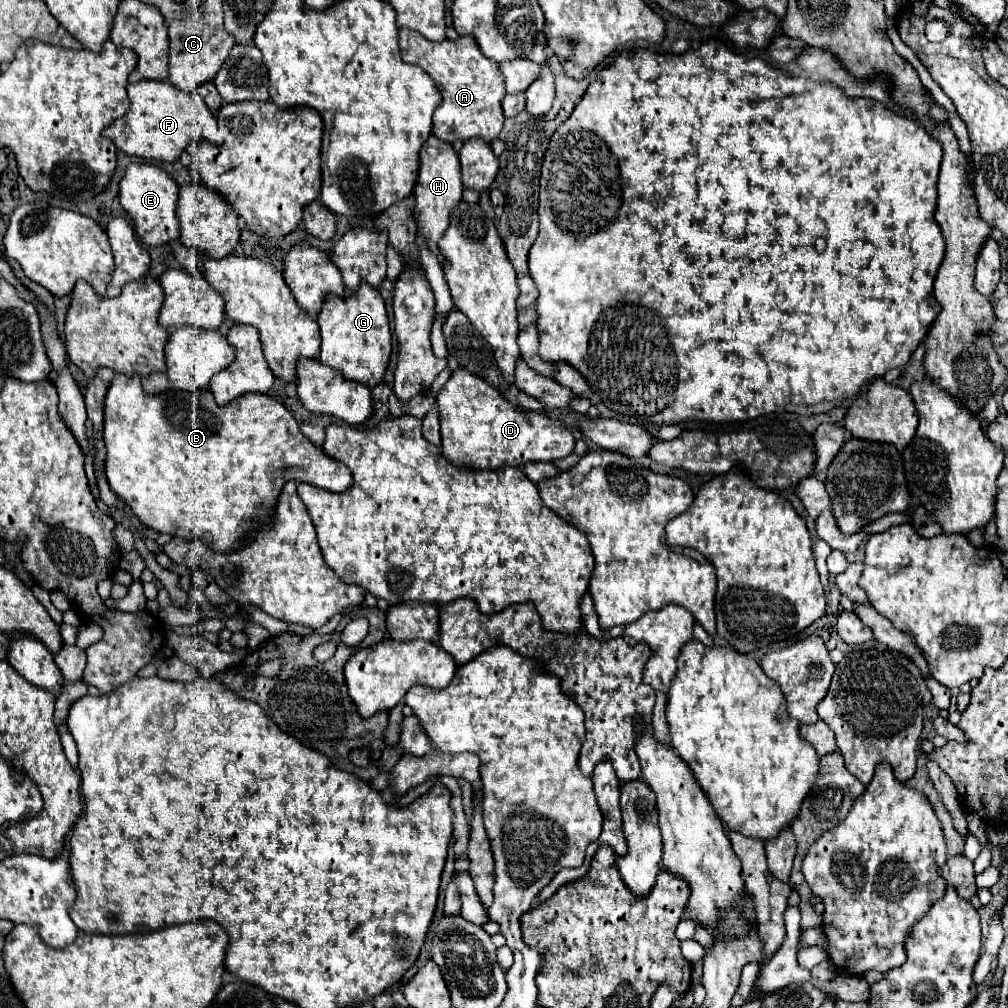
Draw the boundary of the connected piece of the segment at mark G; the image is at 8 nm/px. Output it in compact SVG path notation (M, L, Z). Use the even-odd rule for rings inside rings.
M364 283L362 295L350 295L350 297L328 295L316 319L322 335L322 347L318 359L324 365L340 371L346 379L360 381L368 387L378 385L380 379L384 377L392 353L392 335L388 327L386 305L380 291Z

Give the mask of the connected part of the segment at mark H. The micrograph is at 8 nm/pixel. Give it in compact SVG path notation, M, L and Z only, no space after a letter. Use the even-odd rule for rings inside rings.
M430 135L428 141L424 143L424 147L420 149L420 171L418 171L418 181L414 185L414 197L416 197L414 217L416 217L418 229L428 239L428 247L432 249L432 253L440 259L436 243L444 235L444 231L446 231L446 227L450 223L450 211L462 199L462 181L460 181L458 153L454 151L454 147L450 143L440 141L434 135ZM430 149L436 149L436 155L432 155Z

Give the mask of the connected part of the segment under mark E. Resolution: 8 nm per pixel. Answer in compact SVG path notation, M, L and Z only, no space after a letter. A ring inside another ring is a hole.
M134 163L124 171L120 179L120 203L130 213L136 235L146 245L164 245L178 239L180 221L176 217L176 201L178 201L178 185L174 179L162 171L158 165L150 163Z

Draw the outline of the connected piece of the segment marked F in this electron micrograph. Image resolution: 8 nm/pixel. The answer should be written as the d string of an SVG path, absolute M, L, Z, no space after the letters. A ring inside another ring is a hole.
M142 79L128 85L128 99L128 113L104 129L104 137L110 137L128 155L172 163L192 141L208 139L220 143L216 117L196 93L184 93L168 81Z

